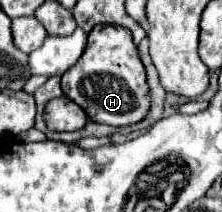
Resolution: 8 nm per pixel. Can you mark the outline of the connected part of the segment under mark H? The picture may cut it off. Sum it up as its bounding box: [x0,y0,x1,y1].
[62,25,150,127]

